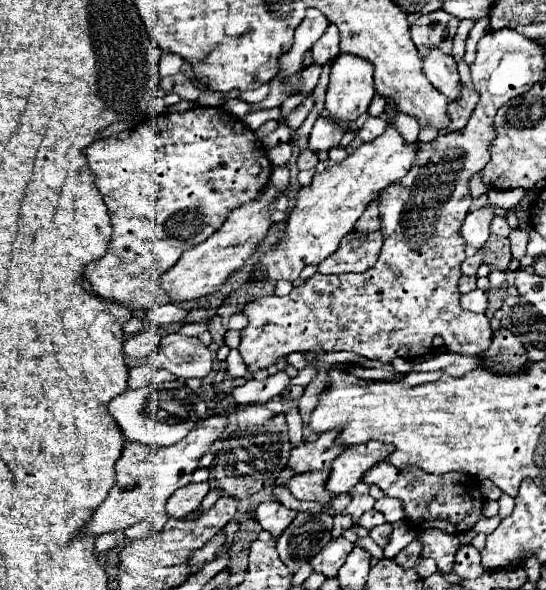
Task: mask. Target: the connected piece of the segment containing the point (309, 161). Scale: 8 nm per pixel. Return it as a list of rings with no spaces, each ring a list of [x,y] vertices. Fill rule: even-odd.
[[[303,150],[303,152],[299,152],[299,156],[297,156],[297,160],[295,160],[295,164],[297,164],[299,170],[315,168],[317,162],[319,162],[319,160],[317,160],[317,154],[311,152],[311,150]]]

